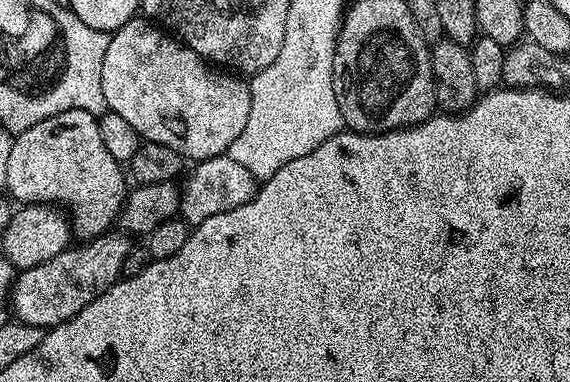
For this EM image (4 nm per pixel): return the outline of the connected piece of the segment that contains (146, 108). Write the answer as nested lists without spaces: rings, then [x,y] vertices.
[[[137,16],[131,18],[122,29],[115,31],[108,39],[106,56],[102,56],[102,96],[104,97],[105,107],[111,113],[123,116],[140,133],[141,139],[149,142],[157,142],[158,144],[166,144],[166,148],[174,148],[174,152],[178,152],[185,160],[203,160],[227,155],[230,144],[234,144],[234,140],[238,140],[239,134],[246,128],[247,118],[250,117],[252,87],[243,77],[237,76],[232,72],[225,72],[223,69],[209,64],[200,55],[195,54],[190,47],[173,37],[171,33],[157,28],[149,19]]]

